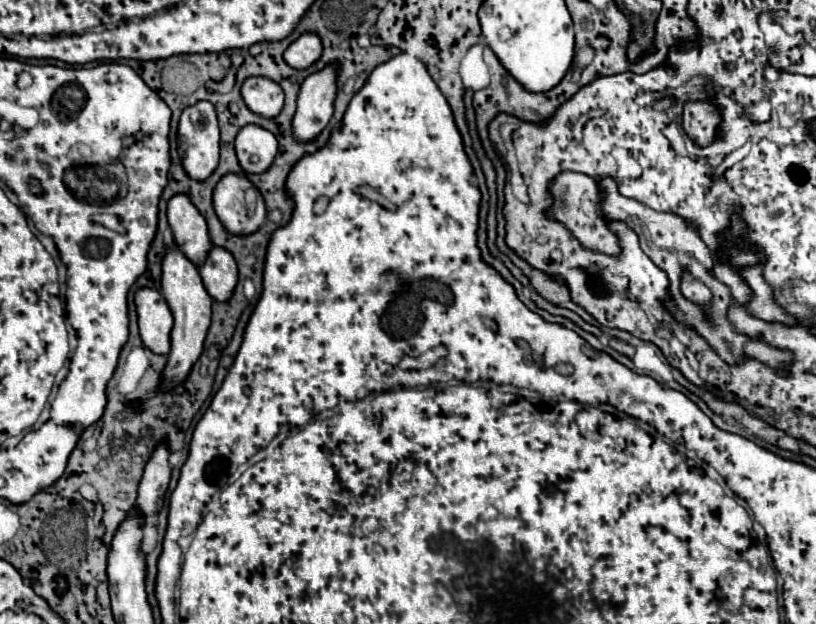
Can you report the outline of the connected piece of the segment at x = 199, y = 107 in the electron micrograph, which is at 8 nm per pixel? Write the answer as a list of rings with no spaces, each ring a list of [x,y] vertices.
[[[198,101],[196,105],[186,107],[180,117],[178,133],[186,139],[186,147],[180,149],[186,175],[194,181],[206,181],[218,167],[220,131],[214,105]]]

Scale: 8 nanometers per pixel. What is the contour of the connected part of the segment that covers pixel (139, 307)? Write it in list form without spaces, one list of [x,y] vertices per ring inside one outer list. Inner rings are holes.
[[[140,289],[134,303],[144,347],[152,353],[166,355],[170,351],[170,331],[174,323],[168,303],[156,289]]]

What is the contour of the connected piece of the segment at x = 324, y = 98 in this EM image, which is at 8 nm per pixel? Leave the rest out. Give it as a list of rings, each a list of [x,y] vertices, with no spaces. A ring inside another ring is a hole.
[[[336,65],[306,77],[298,95],[298,109],[292,121],[292,133],[298,143],[314,141],[332,117],[332,103],[336,97]]]

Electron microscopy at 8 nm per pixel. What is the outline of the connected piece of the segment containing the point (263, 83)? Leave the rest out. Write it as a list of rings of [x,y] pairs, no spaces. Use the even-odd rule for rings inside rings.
[[[248,77],[242,85],[242,97],[248,109],[262,117],[276,117],[284,105],[282,87],[266,77]]]

